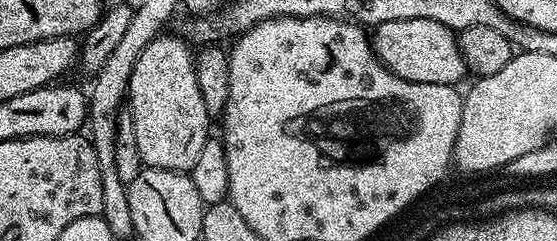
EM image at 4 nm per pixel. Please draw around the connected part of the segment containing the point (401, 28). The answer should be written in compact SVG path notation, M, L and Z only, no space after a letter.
M404 18L400 22L384 22L377 25L372 32L374 55L392 74L404 78L408 82L421 84L457 85L461 76L467 75L466 63L460 54L458 37L453 28L444 26L440 22L432 22L432 18Z

